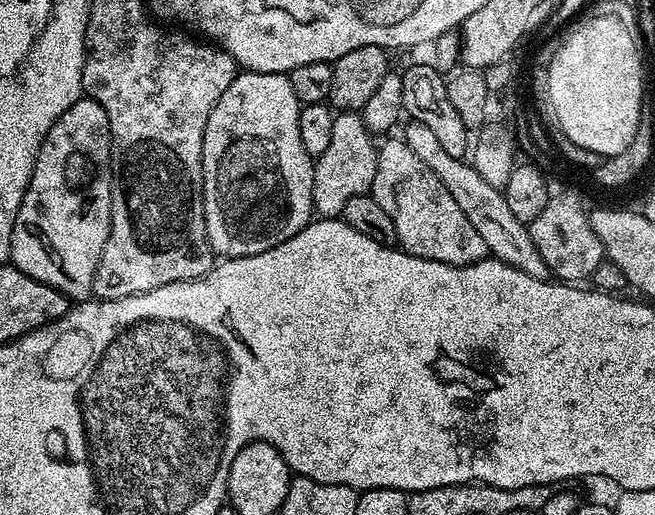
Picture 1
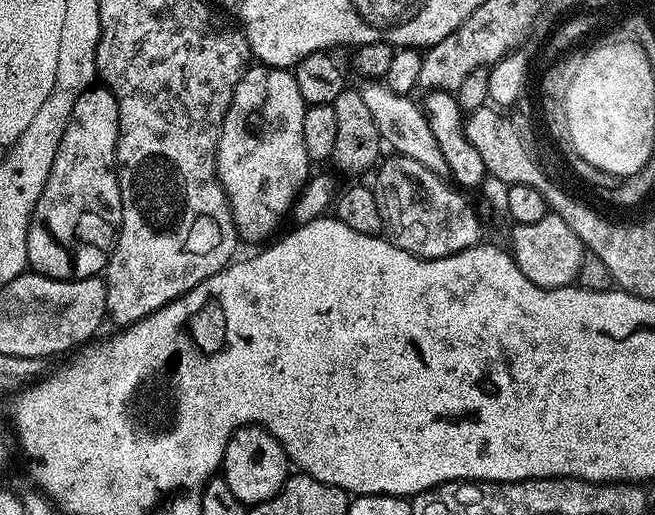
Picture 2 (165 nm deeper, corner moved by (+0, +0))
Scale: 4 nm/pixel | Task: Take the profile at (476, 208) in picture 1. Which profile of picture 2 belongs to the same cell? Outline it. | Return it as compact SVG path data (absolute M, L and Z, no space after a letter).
M365 79L364 85L358 88L362 102L370 110L370 118L374 118L374 126L378 126L378 134L385 145L392 147L391 151L398 156L414 158L414 162L422 162L426 170L441 178L448 176L446 158L442 158L442 150L438 150L438 142L434 138L434 130L430 130L428 115L424 113L419 103L412 101L411 95L403 96L390 90L387 84Z

